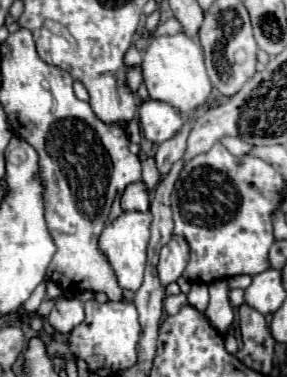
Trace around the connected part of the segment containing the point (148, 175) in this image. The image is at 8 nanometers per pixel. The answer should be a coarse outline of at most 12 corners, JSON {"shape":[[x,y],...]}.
{"shape":[[155,158],[143,162],[143,180],[149,190],[157,186],[161,174]]}

